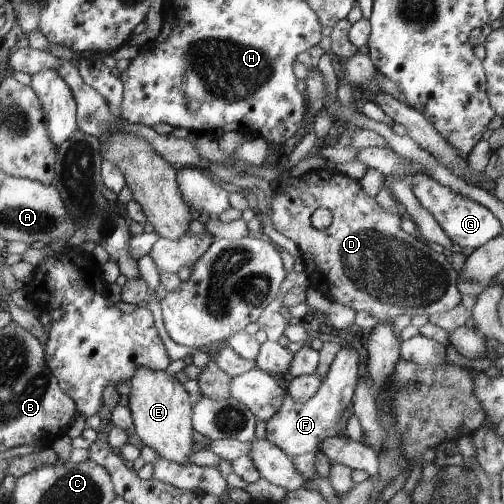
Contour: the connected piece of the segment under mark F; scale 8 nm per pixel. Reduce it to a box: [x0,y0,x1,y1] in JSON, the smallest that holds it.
[266,343,359,479]

